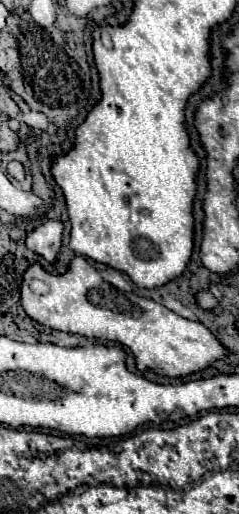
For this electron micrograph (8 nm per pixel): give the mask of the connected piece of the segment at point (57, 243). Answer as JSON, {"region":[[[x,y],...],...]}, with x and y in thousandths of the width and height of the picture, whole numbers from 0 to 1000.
{"region":[[[197,430],[138,453],[121,453],[105,473],[138,492],[172,496],[205,512],[230,512],[255,484],[255,465],[264,465],[264,434]]]}

